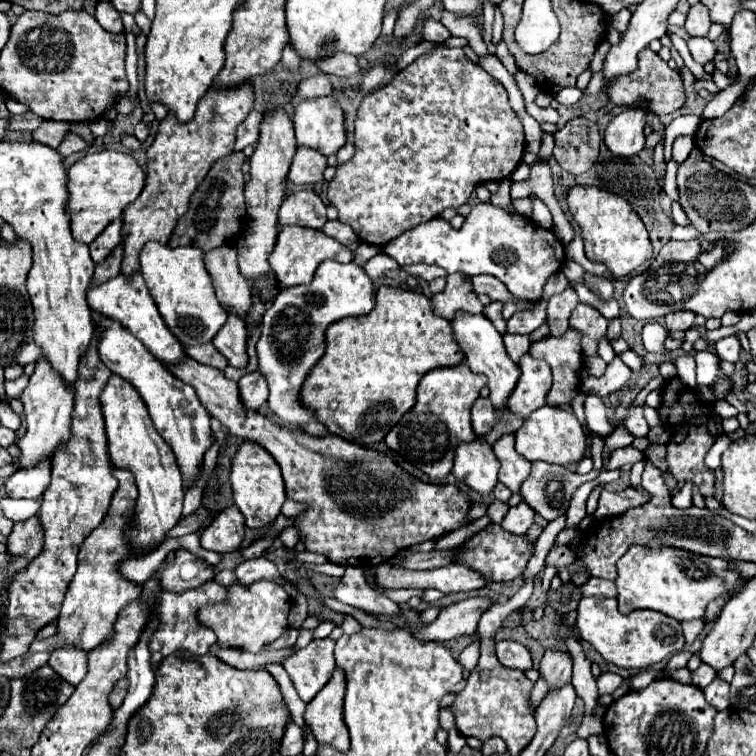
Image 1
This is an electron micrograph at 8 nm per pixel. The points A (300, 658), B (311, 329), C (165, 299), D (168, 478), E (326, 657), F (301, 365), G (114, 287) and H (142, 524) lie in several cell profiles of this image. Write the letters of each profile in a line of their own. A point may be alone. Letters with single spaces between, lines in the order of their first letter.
A E
B F
C
D H
G

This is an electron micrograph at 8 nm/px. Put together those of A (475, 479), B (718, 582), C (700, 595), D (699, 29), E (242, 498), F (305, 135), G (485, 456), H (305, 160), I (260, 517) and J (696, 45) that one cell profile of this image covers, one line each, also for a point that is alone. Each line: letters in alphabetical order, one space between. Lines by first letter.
A G
B C
D
E I
F
H
J

